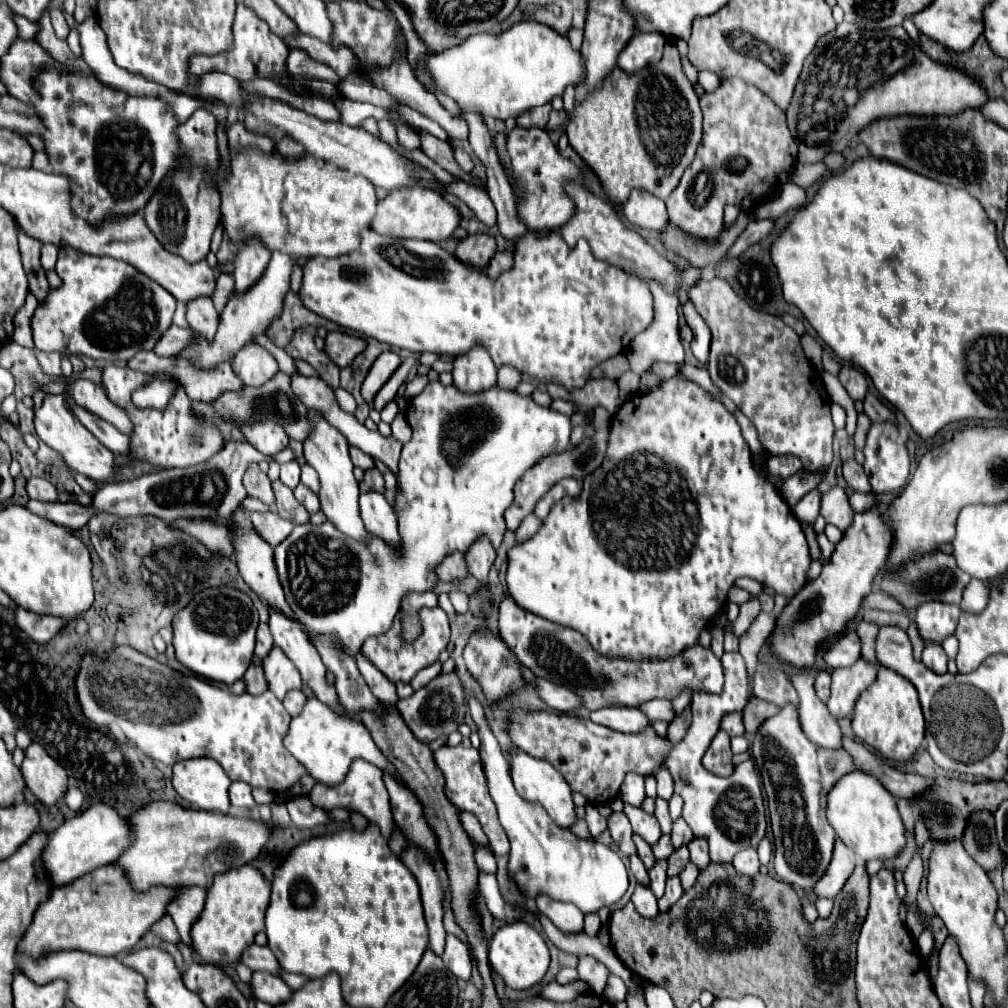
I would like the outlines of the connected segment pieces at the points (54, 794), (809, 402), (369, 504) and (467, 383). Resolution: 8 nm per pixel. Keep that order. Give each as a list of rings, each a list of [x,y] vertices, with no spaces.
[[[39,743],[25,749],[21,773],[29,791],[43,803],[55,805],[67,793],[67,771]]]
[[[719,277],[699,279],[687,295],[713,333],[707,361],[711,379],[757,427],[765,451],[769,455],[795,455],[807,471],[829,467],[833,461],[831,399],[821,373],[803,353],[799,335],[781,317],[757,311],[745,303]]]
[[[377,491],[361,493],[359,495],[359,513],[365,523],[365,529],[371,535],[379,535],[387,543],[399,541],[395,511],[381,493],[377,493]]]
[[[473,347],[467,351],[467,355],[459,355],[455,359],[455,369],[453,369],[453,385],[463,391],[463,393],[479,393],[487,391],[495,385],[497,381],[497,369],[483,351],[483,347]]]

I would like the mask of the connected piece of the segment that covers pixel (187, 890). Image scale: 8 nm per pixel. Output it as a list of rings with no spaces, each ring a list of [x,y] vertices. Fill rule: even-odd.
[[[177,887],[175,889],[175,899],[171,899],[171,903],[167,905],[169,915],[173,917],[177,931],[183,939],[183,943],[189,943],[189,929],[193,925],[193,921],[199,917],[201,909],[203,909],[203,901],[205,901],[205,889],[203,887]]]

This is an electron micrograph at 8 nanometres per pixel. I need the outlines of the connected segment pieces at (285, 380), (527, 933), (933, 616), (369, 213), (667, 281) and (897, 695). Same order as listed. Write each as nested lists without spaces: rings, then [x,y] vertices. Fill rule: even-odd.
[[[283,371],[275,373],[275,377],[271,377],[261,387],[245,387],[243,391],[223,393],[215,401],[211,401],[211,407],[217,415],[221,415],[225,421],[231,421],[231,423],[237,421],[241,425],[249,425],[249,423],[259,423],[259,421],[267,421],[267,419],[277,419],[277,423],[281,423],[287,429],[287,435],[291,439],[303,441],[309,435],[309,423],[305,419],[307,407],[303,403],[299,403],[299,399],[295,399],[295,395],[291,395],[289,375]]]
[[[515,921],[511,925],[503,925],[495,937],[491,939],[489,945],[489,963],[491,967],[503,977],[507,987],[513,989],[529,989],[533,985],[537,985],[547,969],[549,969],[549,947],[545,943],[545,939],[541,937],[541,933],[537,933],[529,923],[525,921]]]
[[[927,601],[915,609],[915,623],[923,641],[941,643],[945,637],[955,633],[959,619],[959,605]]]
[[[239,151],[231,155],[231,173],[227,175],[219,169],[215,179],[219,181],[221,191],[223,225],[227,227],[233,243],[241,243],[243,239],[257,235],[263,239],[267,249],[295,253],[297,257],[335,257],[355,251],[359,247],[361,231],[371,227],[371,219],[375,217],[375,207],[379,203],[375,187],[369,179],[349,175],[349,171],[335,171],[333,167],[311,159],[311,155],[303,155],[301,159],[295,159],[295,163],[287,163],[275,153],[263,155],[259,151]]]
[[[579,187],[579,191],[575,191],[575,203],[579,203],[579,211],[575,213],[575,219],[571,219],[571,223],[565,223],[559,231],[563,235],[563,239],[567,241],[567,245],[575,245],[577,239],[587,239],[593,255],[597,259],[603,259],[605,263],[611,263],[627,273],[637,273],[643,279],[651,279],[657,281],[659,285],[663,285],[663,289],[667,293],[679,293],[681,289],[681,271],[673,261],[667,261],[655,247],[651,247],[637,231],[629,229],[623,225],[623,221],[617,217],[617,213],[613,211],[613,207],[603,201],[601,197],[593,195],[591,191]]]
[[[881,665],[871,687],[867,687],[857,699],[853,731],[863,743],[877,749],[883,757],[893,761],[907,761],[925,737],[925,719],[913,683]]]

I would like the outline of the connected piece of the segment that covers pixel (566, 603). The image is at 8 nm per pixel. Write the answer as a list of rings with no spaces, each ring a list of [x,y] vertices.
[[[679,373],[671,379],[665,379],[659,387],[651,391],[633,395],[613,415],[605,461],[595,473],[591,473],[585,479],[581,495],[563,497],[549,511],[547,519],[543,521],[543,527],[527,543],[517,543],[515,547],[509,549],[507,589],[519,607],[531,613],[539,613],[539,617],[551,619],[553,623],[575,627],[591,643],[591,647],[605,657],[661,661],[679,655],[687,647],[697,645],[699,633],[713,621],[715,615],[719,615],[719,611],[723,611],[727,603],[727,593],[733,587],[737,577],[757,579],[761,585],[775,589],[779,595],[791,597],[805,585],[809,567],[811,567],[811,555],[809,555],[809,545],[805,541],[801,523],[793,515],[791,507],[783,501],[777,487],[769,483],[769,479],[763,473],[759,473],[759,469],[751,463],[751,449],[741,435],[741,427],[735,415],[729,413],[723,403],[713,399],[695,381],[685,379]]]

